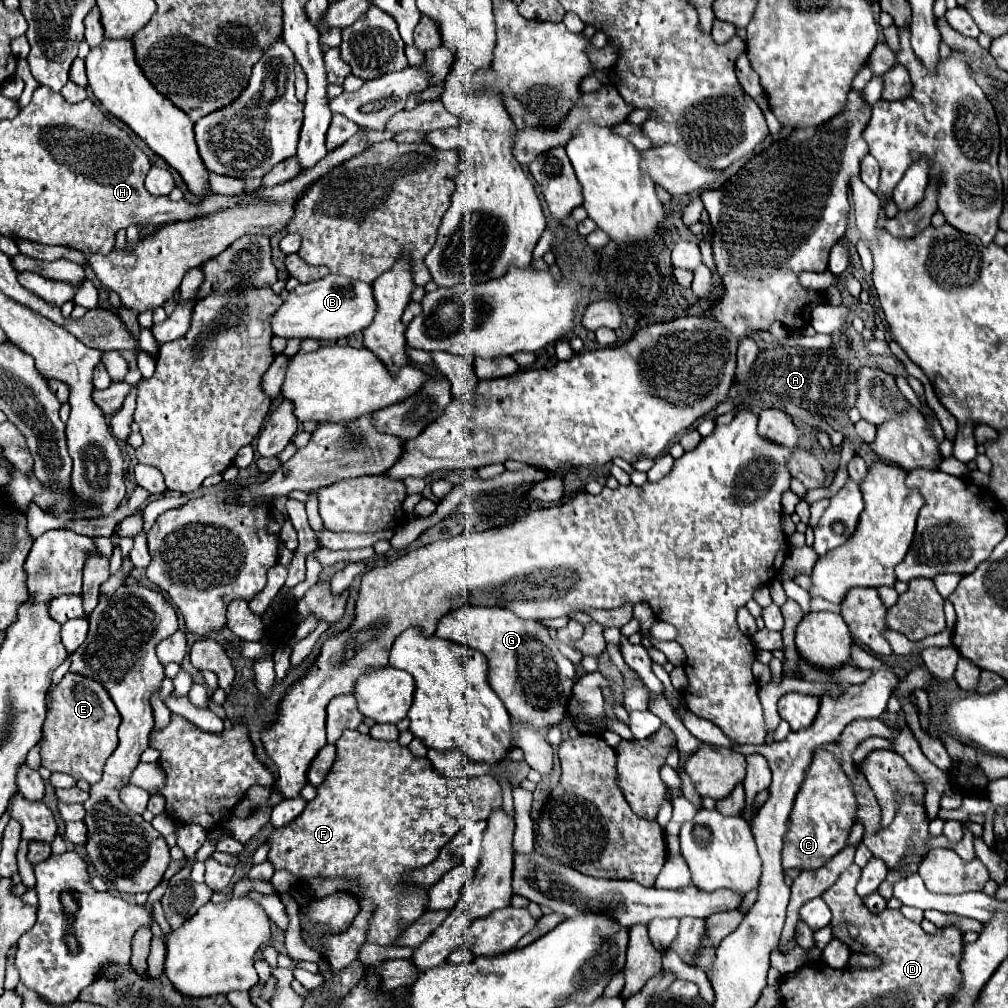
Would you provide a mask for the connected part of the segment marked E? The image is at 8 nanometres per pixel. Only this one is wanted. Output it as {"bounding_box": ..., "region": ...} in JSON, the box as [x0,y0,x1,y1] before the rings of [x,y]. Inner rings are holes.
{"bounding_box":[40,672,120,784],"region":[[[68,672],[58,686],[50,688],[50,708],[42,726],[40,756],[42,766],[50,772],[64,772],[76,780],[86,780],[96,784],[102,776],[102,768],[118,744],[118,724],[120,714],[112,704],[104,686],[86,676]]]}

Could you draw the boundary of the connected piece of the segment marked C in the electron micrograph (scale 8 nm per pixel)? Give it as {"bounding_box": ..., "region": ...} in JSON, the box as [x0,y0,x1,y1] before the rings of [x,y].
{"bounding_box":[782,746,858,870],"region":[[[824,746],[816,748],[812,754],[812,764],[808,766],[808,772],[800,784],[800,792],[796,794],[792,818],[788,820],[788,836],[784,836],[786,842],[782,851],[783,869],[816,870],[834,854],[844,850],[848,834],[856,822],[856,808],[858,802],[840,760]]]}

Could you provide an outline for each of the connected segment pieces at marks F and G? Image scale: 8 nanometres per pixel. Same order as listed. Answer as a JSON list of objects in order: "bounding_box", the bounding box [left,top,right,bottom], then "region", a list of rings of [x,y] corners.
[{"bounding_box":[268,730,502,946],"region":[[[344,730],[336,742],[336,752],[336,762],[324,784],[318,788],[316,798],[306,804],[306,810],[298,816],[298,820],[284,828],[276,828],[270,834],[268,842],[272,848],[268,860],[276,870],[284,868],[292,872],[298,882],[314,876],[348,876],[358,880],[360,892],[376,904],[376,912],[370,920],[368,942],[392,946],[398,934],[426,910],[426,892],[408,886],[402,888],[400,876],[408,868],[422,868],[436,860],[440,848],[460,830],[460,814],[464,810],[472,820],[486,820],[492,810],[502,806],[502,790],[492,776],[456,780],[444,778],[432,768],[428,758],[416,758],[398,742],[372,740],[368,734],[360,734],[358,730]]]},{"bounding_box":[434,606,576,728],"region":[[[464,606],[446,614],[438,622],[434,634],[450,642],[466,644],[486,656],[490,664],[488,682],[512,718],[534,728],[548,728],[566,718],[566,706],[568,696],[572,696],[576,668],[560,654],[548,630],[536,620],[522,620],[514,612],[496,606]]]}]

